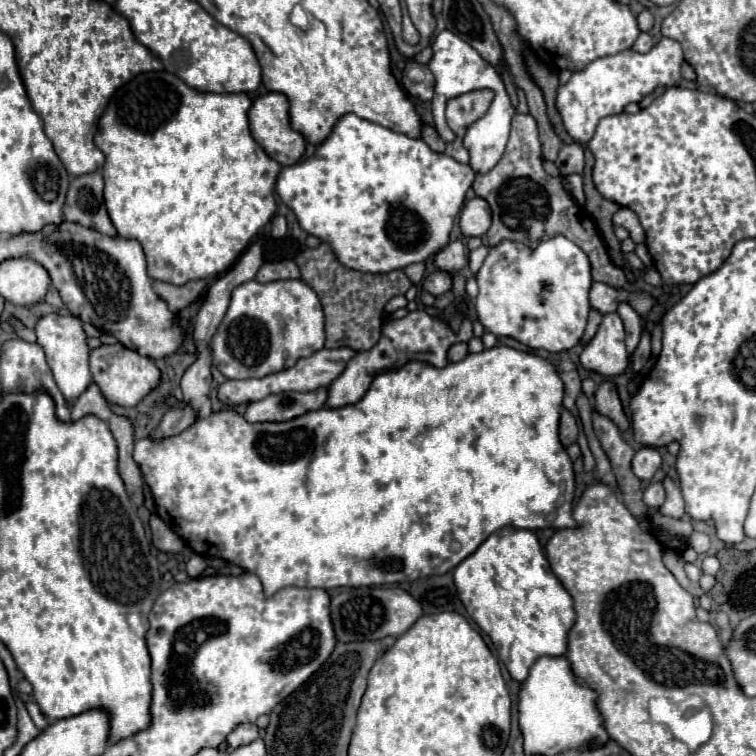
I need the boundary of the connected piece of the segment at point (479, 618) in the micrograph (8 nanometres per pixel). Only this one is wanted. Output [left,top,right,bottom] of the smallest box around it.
[453,528,575,682]

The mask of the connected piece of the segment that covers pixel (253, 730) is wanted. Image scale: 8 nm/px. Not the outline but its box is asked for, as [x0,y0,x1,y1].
[227,724,259,748]

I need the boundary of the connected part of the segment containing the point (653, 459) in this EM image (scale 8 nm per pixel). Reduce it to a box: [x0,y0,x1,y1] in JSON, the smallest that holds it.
[633,448,661,480]

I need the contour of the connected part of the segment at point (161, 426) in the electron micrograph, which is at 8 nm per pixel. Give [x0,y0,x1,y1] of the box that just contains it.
[149,406,195,440]

